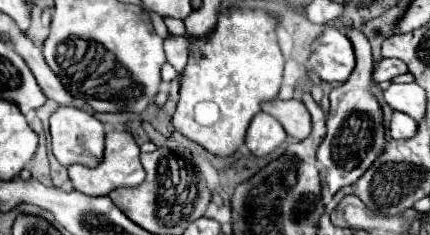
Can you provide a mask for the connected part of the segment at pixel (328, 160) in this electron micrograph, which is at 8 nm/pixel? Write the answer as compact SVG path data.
M350 29L346 31L348 39L356 51L356 69L350 79L342 87L334 87L330 93L330 113L328 113L328 133L318 149L318 163L324 185L332 193L338 189L352 185L360 179L360 175L378 159L378 155L386 147L386 127L382 117L382 107L372 93L372 71L376 67L372 59L372 49L364 33Z

